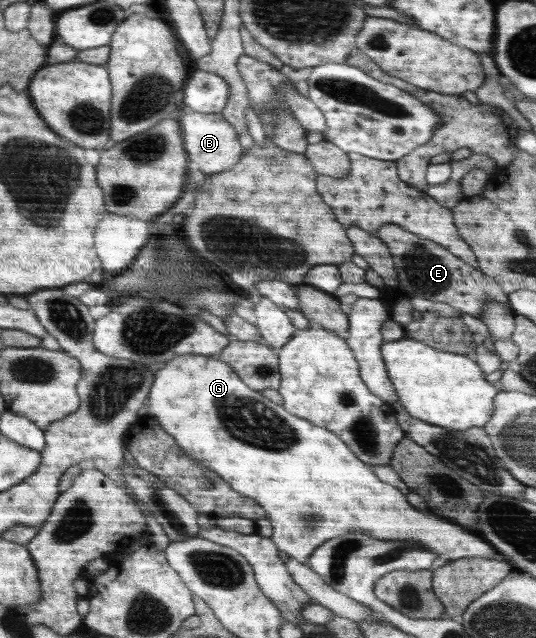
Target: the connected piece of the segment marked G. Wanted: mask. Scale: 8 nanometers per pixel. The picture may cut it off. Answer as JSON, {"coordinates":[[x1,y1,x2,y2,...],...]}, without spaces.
{"coordinates":[[190,354,190,357,175,357,174,361,170,363,164,363,162,369,158,369,155,373,156,380,153,381,153,389,149,393,149,400,147,401,147,409,150,417,154,418,161,425,161,428,169,433,172,437,176,438,177,444,181,446,181,449,185,450,185,453,190,455,190,458,194,458,194,462,202,463,202,466,206,466,208,470,218,474,222,480,226,481,226,484,230,485,230,488,234,492,242,494,252,500,255,500,260,506,264,508,267,519,272,522,272,537,270,538,274,545,280,550,287,553,289,557,298,560,300,563,306,564,310,554,319,545,326,543,328,540,335,539,342,533,370,533,372,537,378,537,378,539,402,539,402,541,418,541,421,549,421,553,430,553,430,551,436,551,438,555,444,555,448,562,462,559,462,557,490,557,496,558,496,549,490,547,488,543,484,543,482,539,474,537,472,533,464,531,462,527,450,523,450,521,444,521,440,517,430,513,426,513,429,509,424,501,423,497,420,497,414,491,408,490,408,494,404,495,396,487,383,483,373,473,372,467,359,461,354,453,350,451,350,448,337,436,334,435,329,429,318,427,311,421,296,417,294,414,288,413,283,405,276,404,271,400,264,397,264,394,260,391,250,389,247,385,238,377,238,374,231,370,230,364,225,361,220,361,216,356,206,355,194,355]]}

